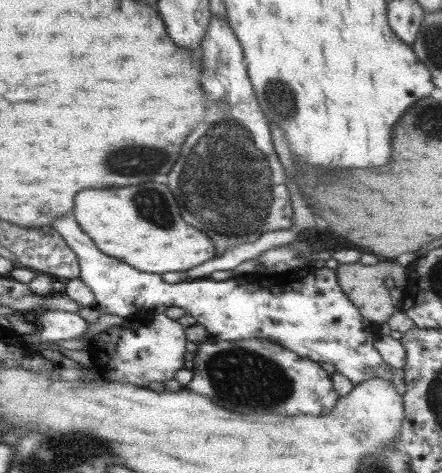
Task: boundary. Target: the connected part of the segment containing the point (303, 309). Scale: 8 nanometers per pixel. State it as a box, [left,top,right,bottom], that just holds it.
[51,213,393,386]

